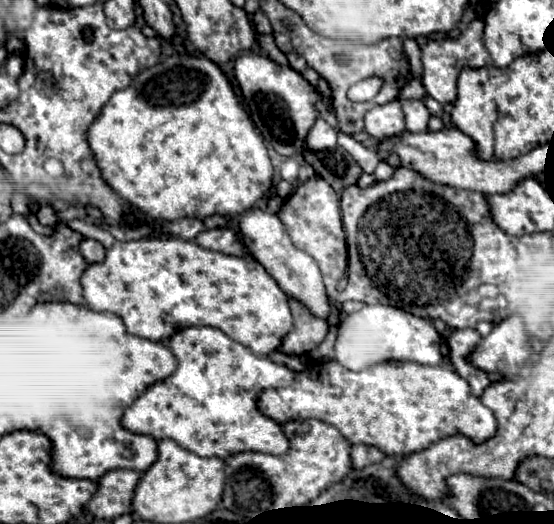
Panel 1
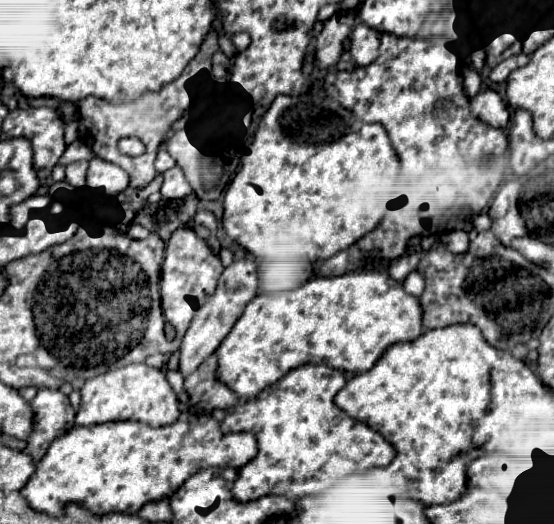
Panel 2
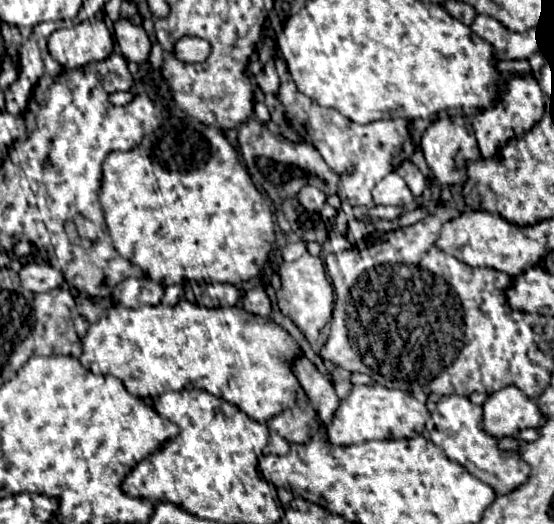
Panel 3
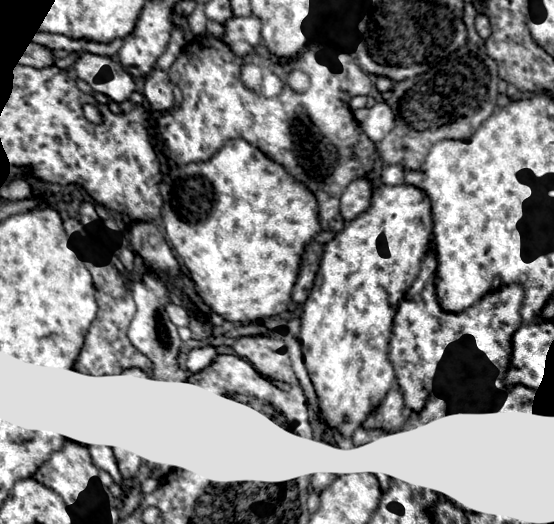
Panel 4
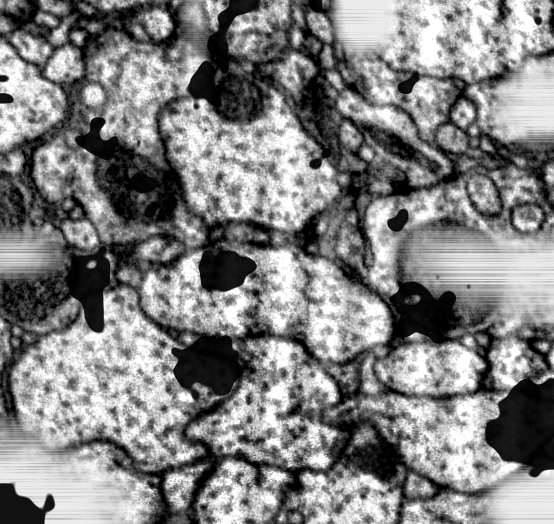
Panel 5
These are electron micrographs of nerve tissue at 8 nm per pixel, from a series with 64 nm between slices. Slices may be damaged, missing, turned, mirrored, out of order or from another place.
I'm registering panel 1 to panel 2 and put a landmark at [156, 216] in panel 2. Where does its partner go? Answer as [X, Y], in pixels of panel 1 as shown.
[343, 163]

